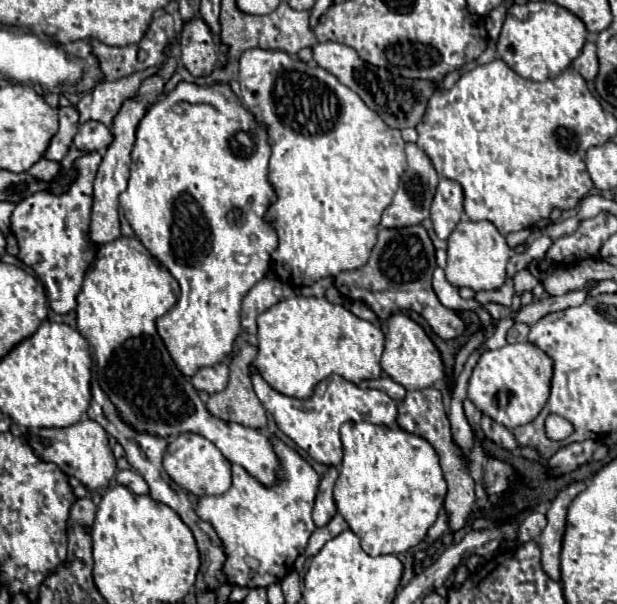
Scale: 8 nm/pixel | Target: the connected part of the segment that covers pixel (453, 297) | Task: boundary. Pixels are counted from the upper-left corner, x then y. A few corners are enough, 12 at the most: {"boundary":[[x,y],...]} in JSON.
{"boundary":[[441,268],[433,272],[433,290],[443,306],[474,311],[484,324],[497,325],[475,299],[463,300]]}

